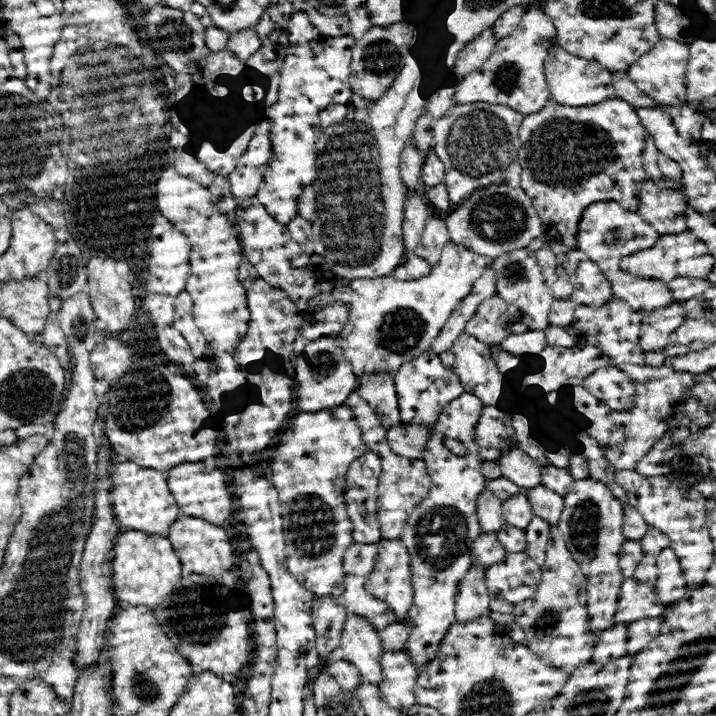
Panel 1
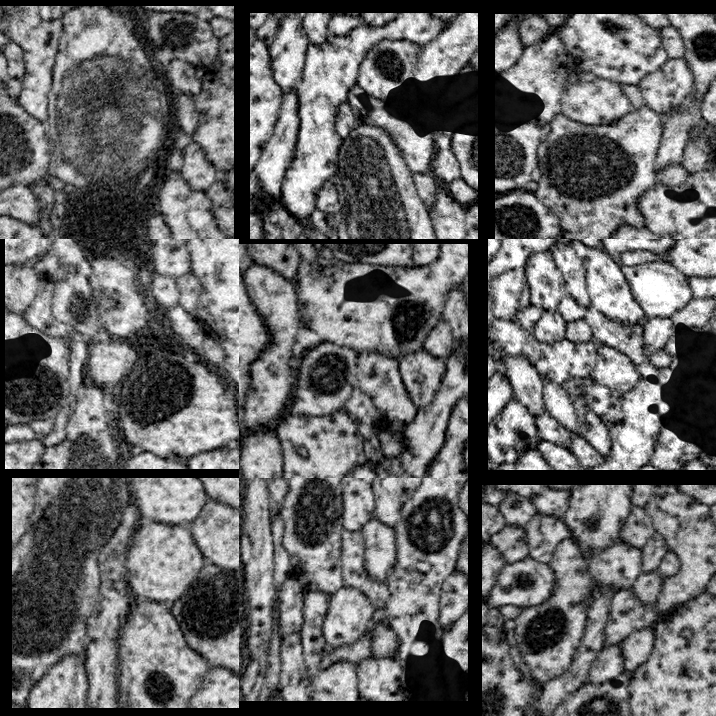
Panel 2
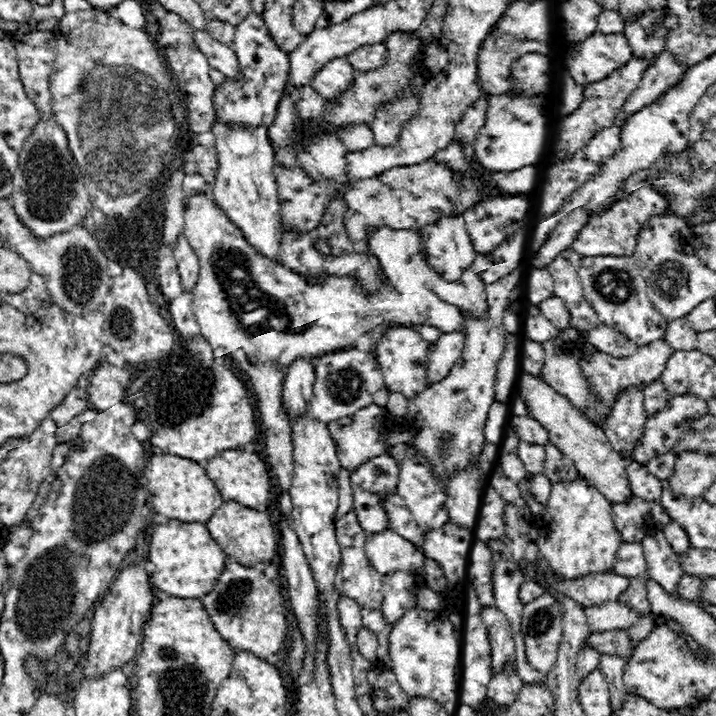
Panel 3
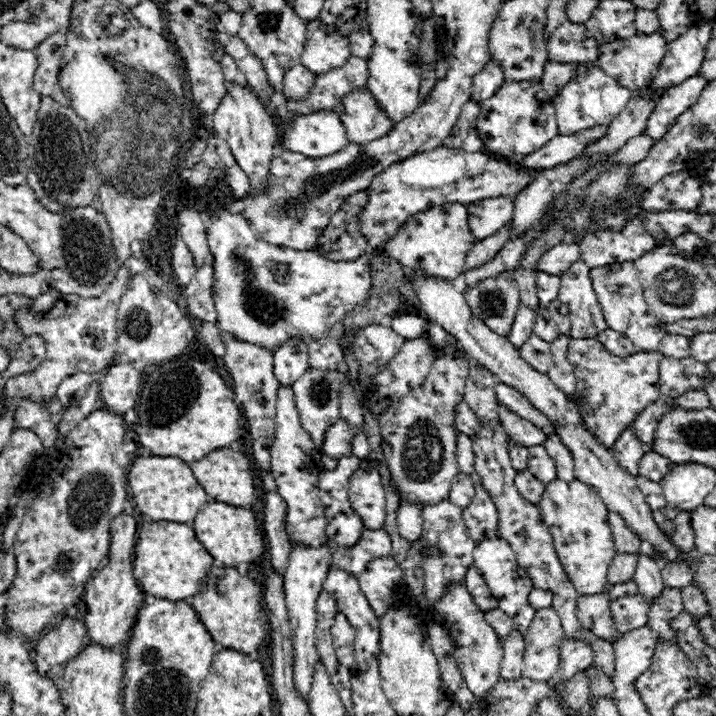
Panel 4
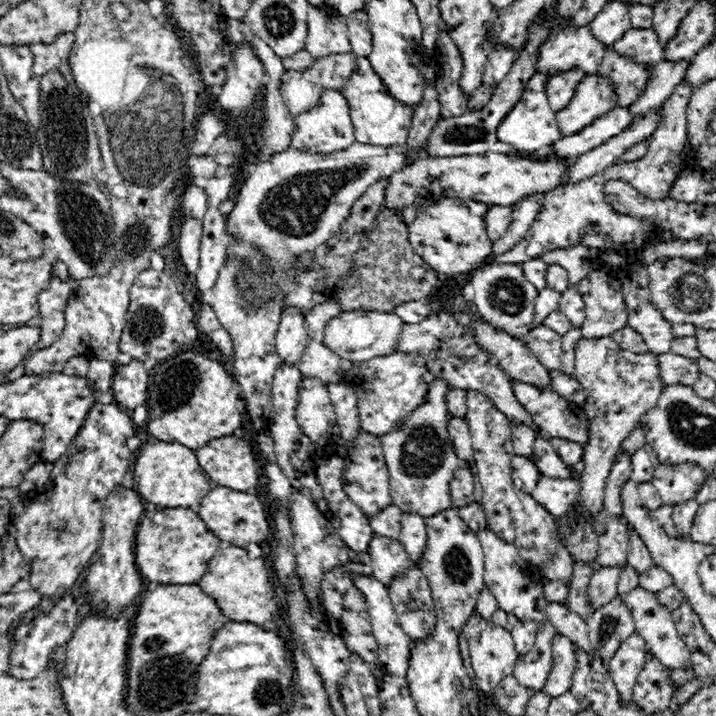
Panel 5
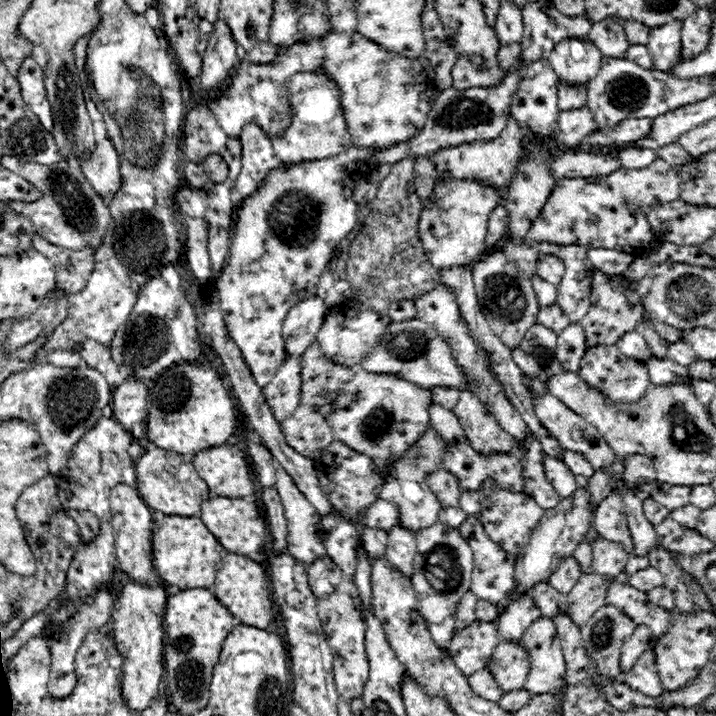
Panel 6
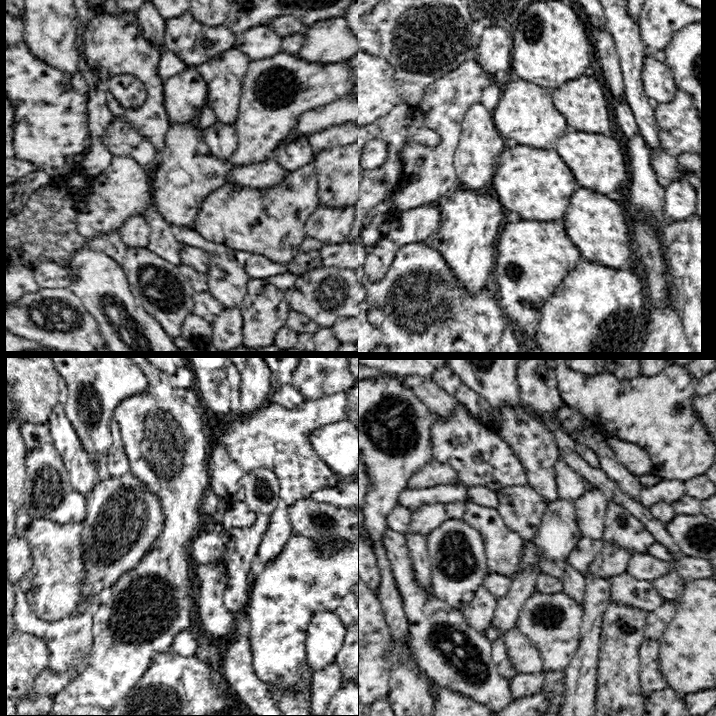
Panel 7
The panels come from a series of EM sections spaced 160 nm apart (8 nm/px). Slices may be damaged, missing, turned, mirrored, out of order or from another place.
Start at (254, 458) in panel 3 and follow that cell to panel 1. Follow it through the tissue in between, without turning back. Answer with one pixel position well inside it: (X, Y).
(200, 489)

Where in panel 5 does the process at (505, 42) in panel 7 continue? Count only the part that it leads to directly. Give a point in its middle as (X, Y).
(130, 387)

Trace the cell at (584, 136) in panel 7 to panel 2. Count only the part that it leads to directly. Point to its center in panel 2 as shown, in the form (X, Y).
(228, 539)

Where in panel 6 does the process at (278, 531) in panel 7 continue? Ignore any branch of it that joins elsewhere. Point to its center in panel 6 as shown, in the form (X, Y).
(258, 157)

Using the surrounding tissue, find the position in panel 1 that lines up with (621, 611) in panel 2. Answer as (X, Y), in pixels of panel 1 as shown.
(616, 605)

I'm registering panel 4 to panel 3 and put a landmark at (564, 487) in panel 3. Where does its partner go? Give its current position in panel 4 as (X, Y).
(565, 494)

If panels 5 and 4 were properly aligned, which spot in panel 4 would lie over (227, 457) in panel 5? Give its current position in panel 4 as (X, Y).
(230, 467)

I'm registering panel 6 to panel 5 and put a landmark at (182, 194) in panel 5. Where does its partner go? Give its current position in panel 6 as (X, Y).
(177, 201)

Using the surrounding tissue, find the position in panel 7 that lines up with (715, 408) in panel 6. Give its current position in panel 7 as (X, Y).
(710, 405)

